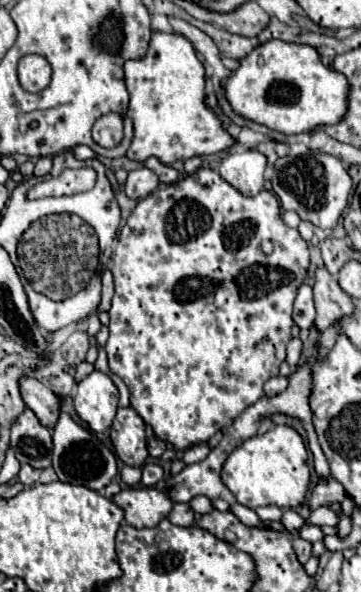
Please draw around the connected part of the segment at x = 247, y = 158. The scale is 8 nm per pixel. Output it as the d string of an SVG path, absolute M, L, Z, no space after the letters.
M231 151L219 165L221 177L243 195L255 195L263 189L267 159L259 151Z

